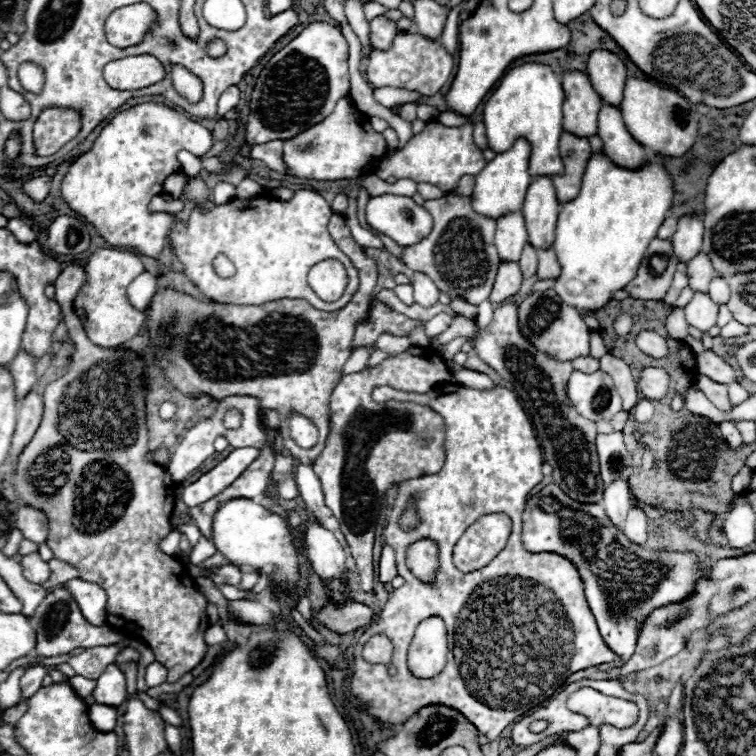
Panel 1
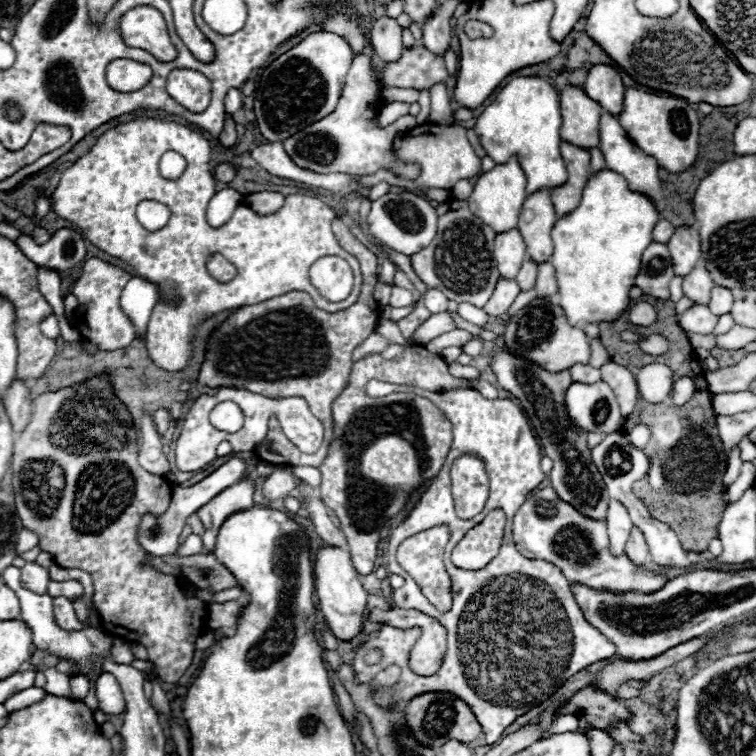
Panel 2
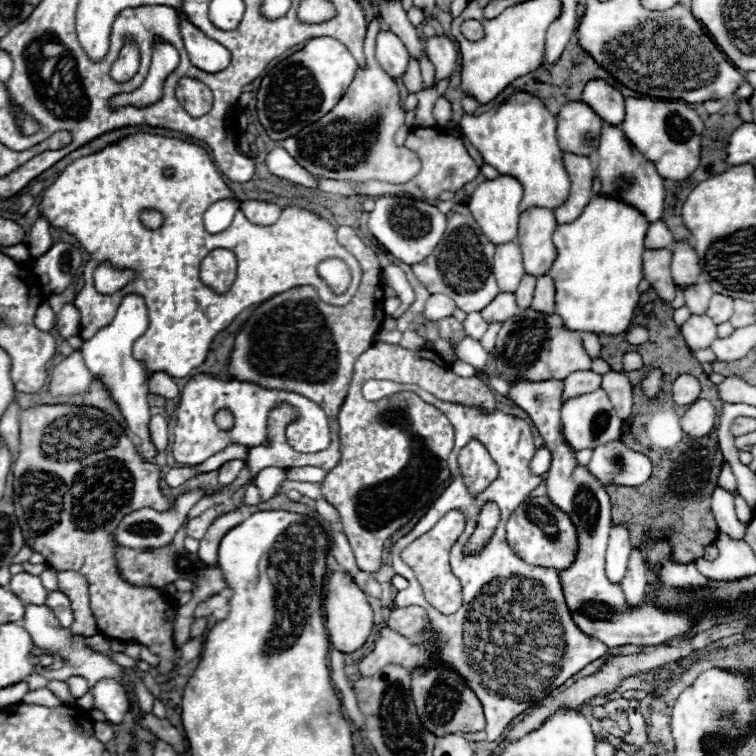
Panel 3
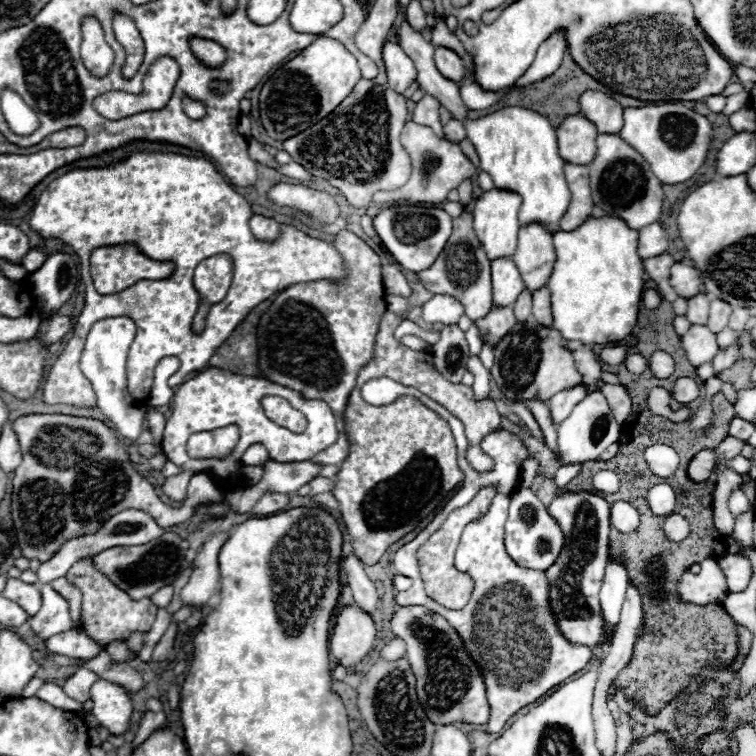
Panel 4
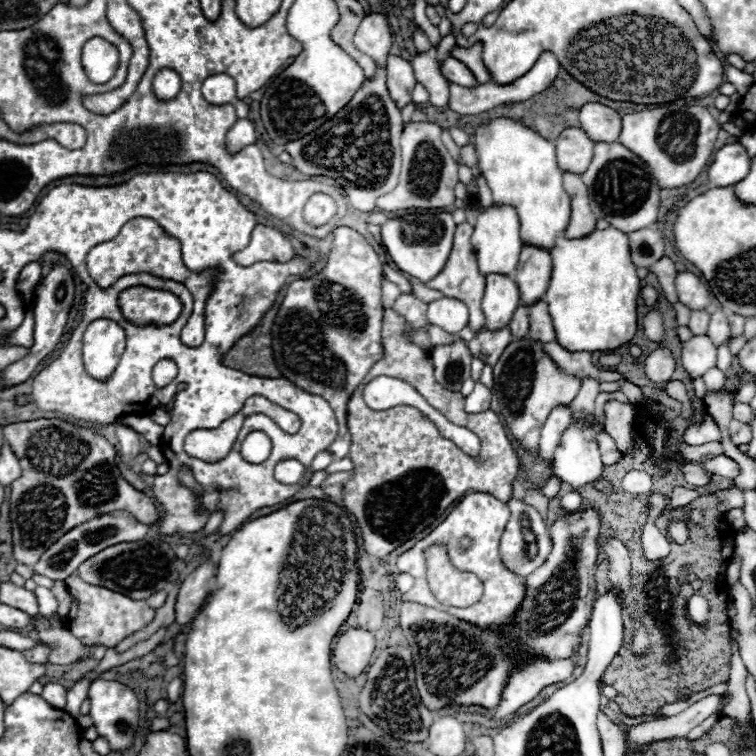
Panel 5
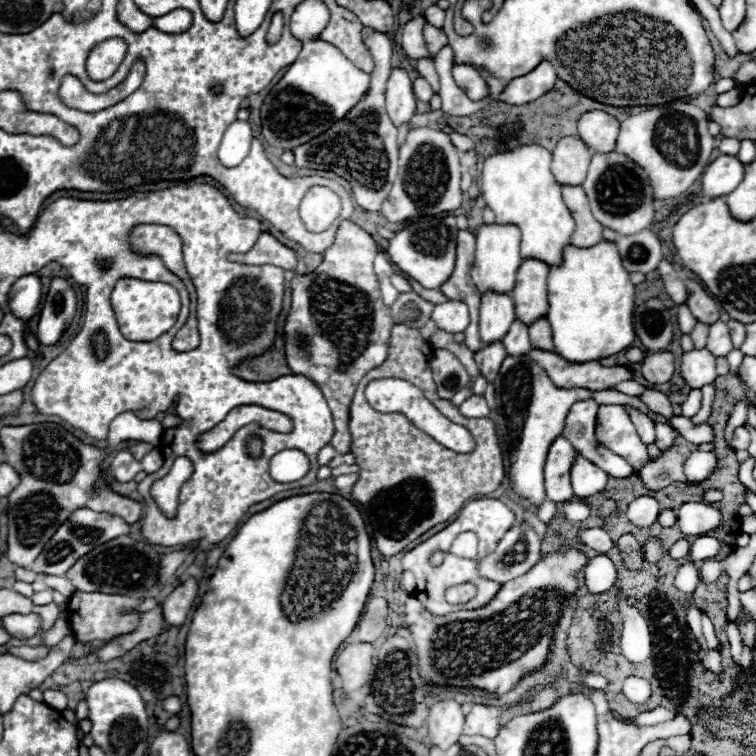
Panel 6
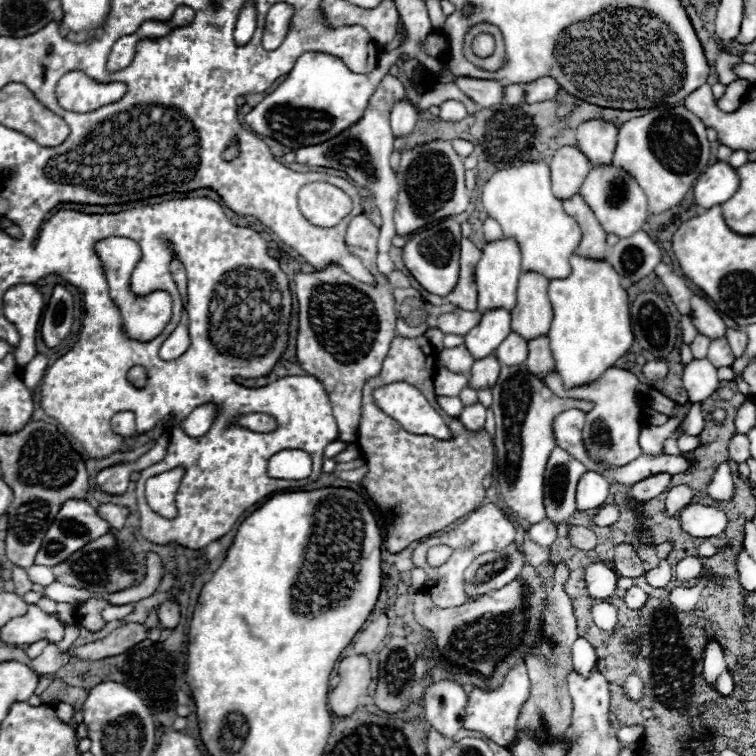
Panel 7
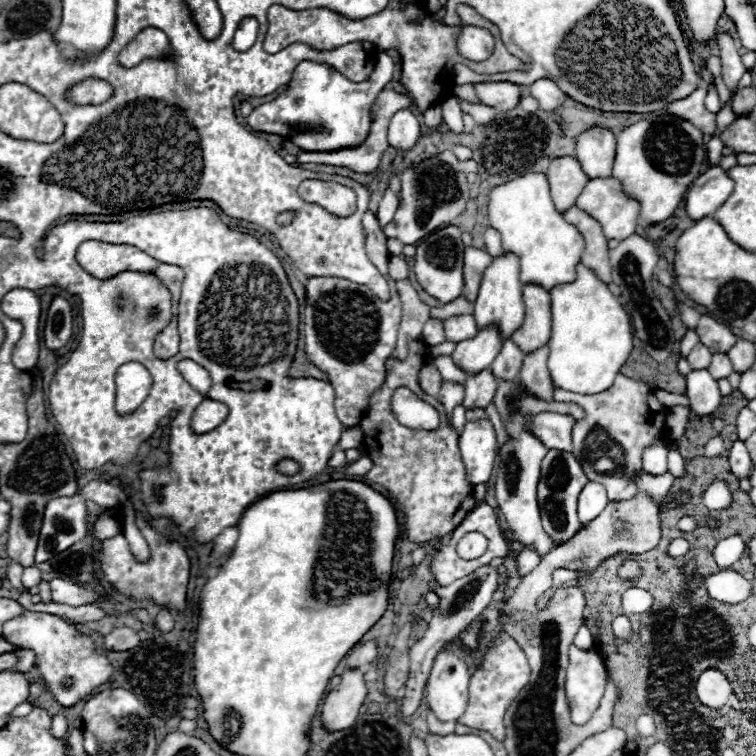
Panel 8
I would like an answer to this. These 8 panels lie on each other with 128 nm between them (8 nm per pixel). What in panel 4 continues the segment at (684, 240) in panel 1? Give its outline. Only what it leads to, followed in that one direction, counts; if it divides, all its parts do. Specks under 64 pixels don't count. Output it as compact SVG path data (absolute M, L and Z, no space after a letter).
M676 262L672 266L672 272L670 272L670 284L674 286L674 290L682 296L682 298L694 298L696 294L700 294L702 290L702 274L690 266L690 264L684 264L684 262Z

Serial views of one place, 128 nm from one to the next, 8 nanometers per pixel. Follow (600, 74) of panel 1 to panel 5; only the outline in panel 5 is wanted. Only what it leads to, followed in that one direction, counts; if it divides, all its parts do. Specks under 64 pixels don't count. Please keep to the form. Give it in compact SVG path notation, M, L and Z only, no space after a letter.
M592 102L580 108L580 128L592 142L616 142L620 136L620 114L604 104Z

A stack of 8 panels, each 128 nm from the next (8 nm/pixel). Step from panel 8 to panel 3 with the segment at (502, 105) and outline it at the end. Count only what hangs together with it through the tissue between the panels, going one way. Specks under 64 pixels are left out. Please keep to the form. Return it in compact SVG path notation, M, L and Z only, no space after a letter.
M440 36L440 38L428 38L426 40L426 54L430 58L430 62L435 68L435 85L442 78L450 78L454 68L456 68L456 60L458 60L458 50L456 44L450 42L450 38Z

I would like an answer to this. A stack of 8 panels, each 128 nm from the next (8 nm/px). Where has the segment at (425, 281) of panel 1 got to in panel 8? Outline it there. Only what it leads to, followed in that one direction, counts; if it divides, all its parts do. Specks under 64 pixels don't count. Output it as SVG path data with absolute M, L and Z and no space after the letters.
M470 314L444 320L444 334L446 334L446 340L450 342L462 342L462 340L474 338L476 332L478 332L476 322L474 322L474 316Z

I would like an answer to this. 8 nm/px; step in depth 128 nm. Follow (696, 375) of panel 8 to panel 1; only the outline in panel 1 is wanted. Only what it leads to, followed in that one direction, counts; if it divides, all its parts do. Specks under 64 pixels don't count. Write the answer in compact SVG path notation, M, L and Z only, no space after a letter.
M694 294L694 298L686 304L684 308L686 322L702 332L712 328L716 324L718 316L718 306L710 300L708 294Z

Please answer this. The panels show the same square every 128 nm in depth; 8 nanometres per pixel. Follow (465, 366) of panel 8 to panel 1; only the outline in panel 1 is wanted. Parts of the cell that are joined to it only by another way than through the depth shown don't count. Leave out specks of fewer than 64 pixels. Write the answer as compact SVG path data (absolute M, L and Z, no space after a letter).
M506 214L504 218L500 218L496 222L496 250L498 250L498 258L502 262L518 262L520 254L522 254L522 228L524 226L524 218L522 214Z

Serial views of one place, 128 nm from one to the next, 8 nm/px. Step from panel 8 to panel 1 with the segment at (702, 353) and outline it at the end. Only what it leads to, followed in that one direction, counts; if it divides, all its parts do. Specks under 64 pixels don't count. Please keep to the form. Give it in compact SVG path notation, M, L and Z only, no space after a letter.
M700 252L696 258L690 260L686 276L688 276L688 286L694 292L704 292L706 294L708 284L710 284L712 276L714 276L714 266L710 266L710 258L706 258L706 254Z

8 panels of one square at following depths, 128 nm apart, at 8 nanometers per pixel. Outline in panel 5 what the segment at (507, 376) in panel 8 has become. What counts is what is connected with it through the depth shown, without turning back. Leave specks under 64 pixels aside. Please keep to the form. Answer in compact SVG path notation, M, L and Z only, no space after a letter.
M518 306L518 310L514 312L514 318L510 320L508 326L510 326L510 332L512 332L512 338L514 338L514 340L526 338L526 334L528 334L528 326L530 326L526 306Z

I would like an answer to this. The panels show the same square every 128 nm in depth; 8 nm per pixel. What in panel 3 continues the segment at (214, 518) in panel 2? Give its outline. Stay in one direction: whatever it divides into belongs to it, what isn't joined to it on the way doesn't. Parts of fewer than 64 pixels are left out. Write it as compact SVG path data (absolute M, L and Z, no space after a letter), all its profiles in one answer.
M240 510L228 512L224 516L220 516L206 532L206 536L200 540L200 550L198 550L198 558L206 564L206 566L216 566L218 564L218 546L222 536L232 530L234 526L238 526L238 522L244 520L244 514Z

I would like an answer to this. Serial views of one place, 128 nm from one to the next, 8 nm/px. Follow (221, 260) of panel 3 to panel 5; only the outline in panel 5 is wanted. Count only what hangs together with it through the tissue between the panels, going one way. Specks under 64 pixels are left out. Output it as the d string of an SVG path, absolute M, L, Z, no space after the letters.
M136 218L130 220L122 226L120 234L106 242L106 244L98 244L88 252L88 272L94 278L94 282L100 288L108 288L110 284L114 284L118 280L118 276L126 276L126 274L136 274L136 272L150 272L154 276L162 276L164 279L170 279L184 283L186 288L194 297L194 307L190 320L186 322L184 330L180 332L180 340L186 346L200 346L204 341L204 307L211 289L216 282L217 269L210 268L202 271L202 274L194 274L182 264L181 244L175 238L170 238L160 226L158 222L150 220L150 218Z

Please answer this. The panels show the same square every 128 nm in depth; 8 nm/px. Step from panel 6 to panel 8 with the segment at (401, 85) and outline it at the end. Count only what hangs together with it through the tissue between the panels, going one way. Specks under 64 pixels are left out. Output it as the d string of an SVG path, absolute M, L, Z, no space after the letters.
M398 110L388 126L388 142L398 150L412 150L420 140L420 122L410 110Z

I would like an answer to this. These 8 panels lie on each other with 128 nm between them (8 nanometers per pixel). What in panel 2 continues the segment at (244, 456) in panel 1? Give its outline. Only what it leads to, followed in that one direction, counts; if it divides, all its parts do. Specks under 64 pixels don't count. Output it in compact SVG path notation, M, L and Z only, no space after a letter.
M232 458L228 460L226 464L222 464L218 470L214 470L210 476L206 476L202 482L194 484L194 486L188 486L188 488L172 488L172 502L168 506L168 510L160 516L156 514L146 514L142 520L140 520L140 528L138 528L138 542L140 546L154 554L154 556L166 556L166 554L174 554L178 550L178 538L180 538L180 532L186 524L186 518L194 512L198 512L200 506L204 506L206 502L210 502L214 496L218 496L222 490L226 490L228 486L236 484L240 478L242 478L242 472L244 472L244 462L238 460L238 458Z

